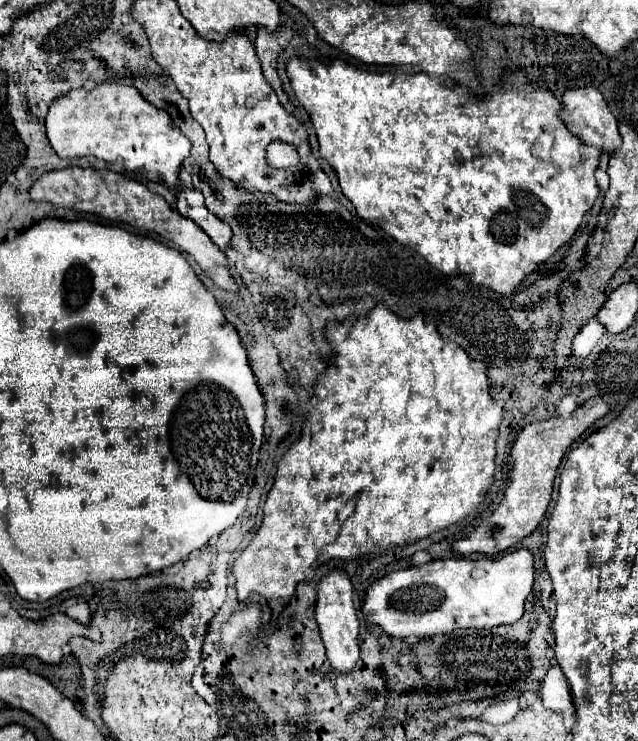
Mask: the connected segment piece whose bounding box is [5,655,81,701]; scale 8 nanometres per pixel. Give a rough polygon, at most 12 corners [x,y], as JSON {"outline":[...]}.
{"outline":[[11,655],[7,667],[39,673],[69,699],[77,701],[81,669],[73,655],[59,665],[37,657]]}

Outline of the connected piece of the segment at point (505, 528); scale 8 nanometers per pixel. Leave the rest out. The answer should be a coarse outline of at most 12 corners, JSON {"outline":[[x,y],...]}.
{"outline":[[601,399],[527,425],[511,449],[513,479],[495,513],[453,543],[497,555],[547,513],[557,467],[597,419]]}

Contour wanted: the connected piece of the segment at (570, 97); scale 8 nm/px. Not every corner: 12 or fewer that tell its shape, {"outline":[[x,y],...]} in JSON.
{"outline":[[595,87],[561,97],[561,119],[603,151],[621,143],[617,119]]}

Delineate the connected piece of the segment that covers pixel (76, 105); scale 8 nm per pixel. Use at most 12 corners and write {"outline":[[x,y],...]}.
{"outline":[[133,85],[59,95],[59,157],[179,185],[191,141]]}

